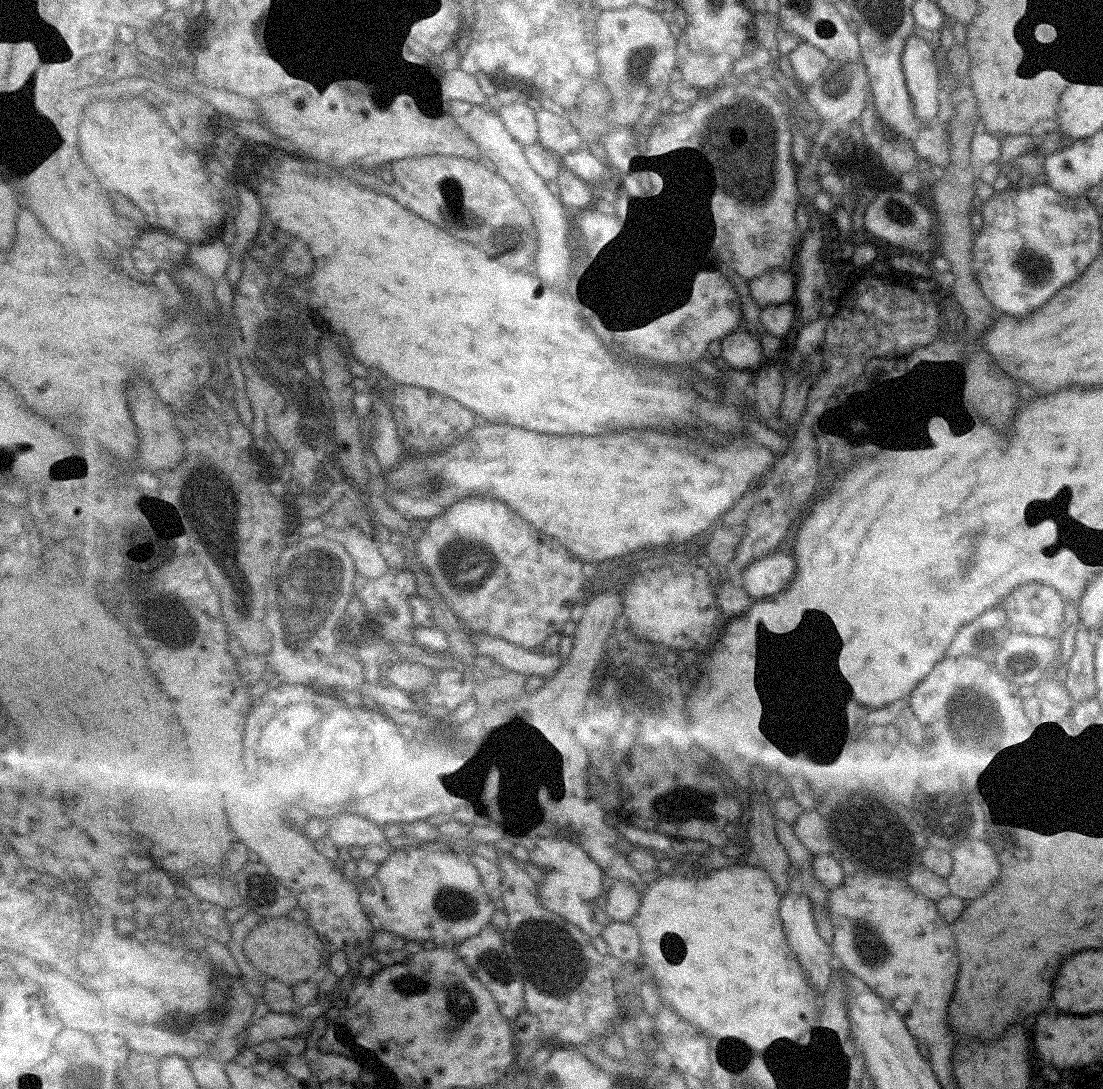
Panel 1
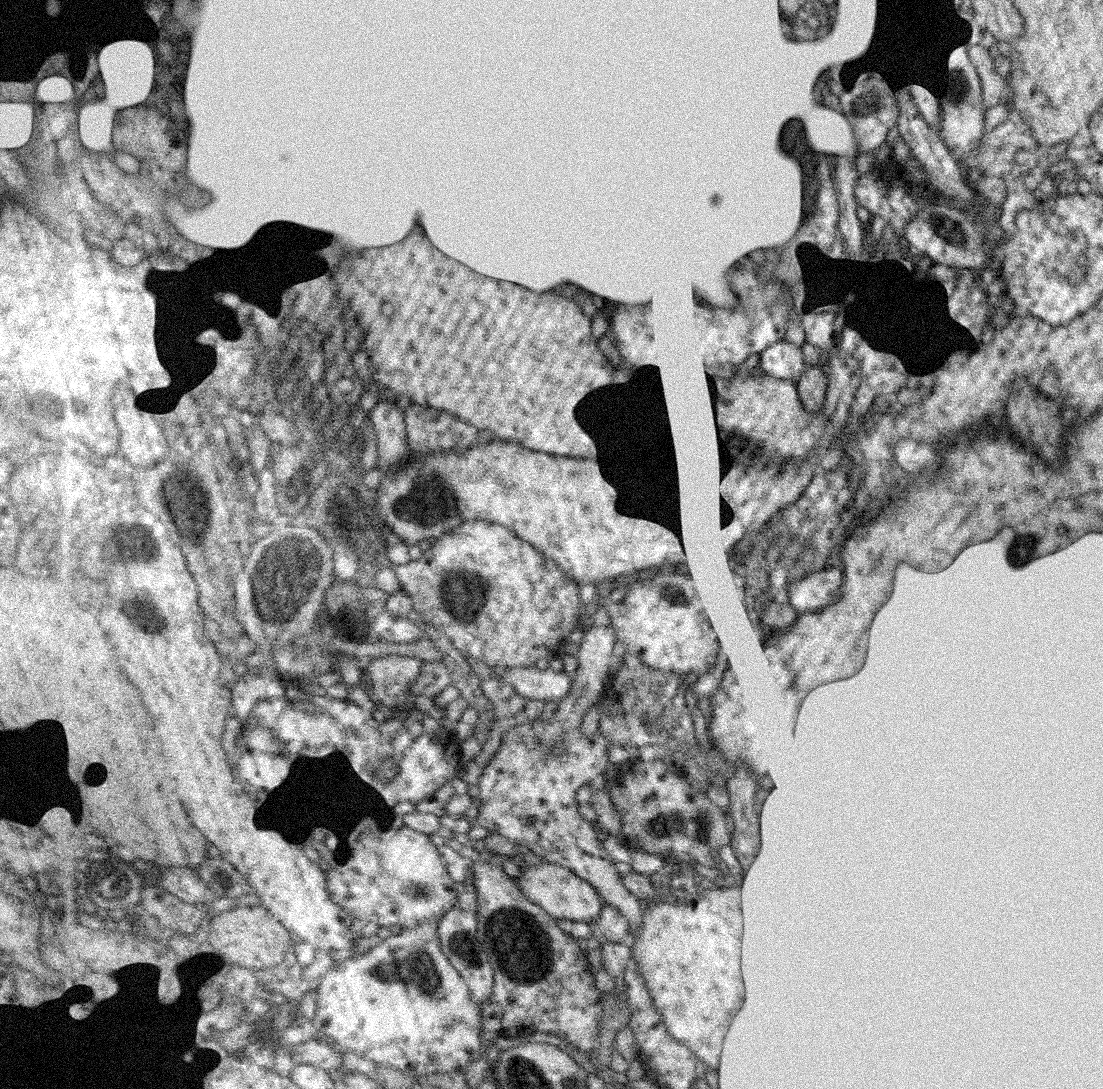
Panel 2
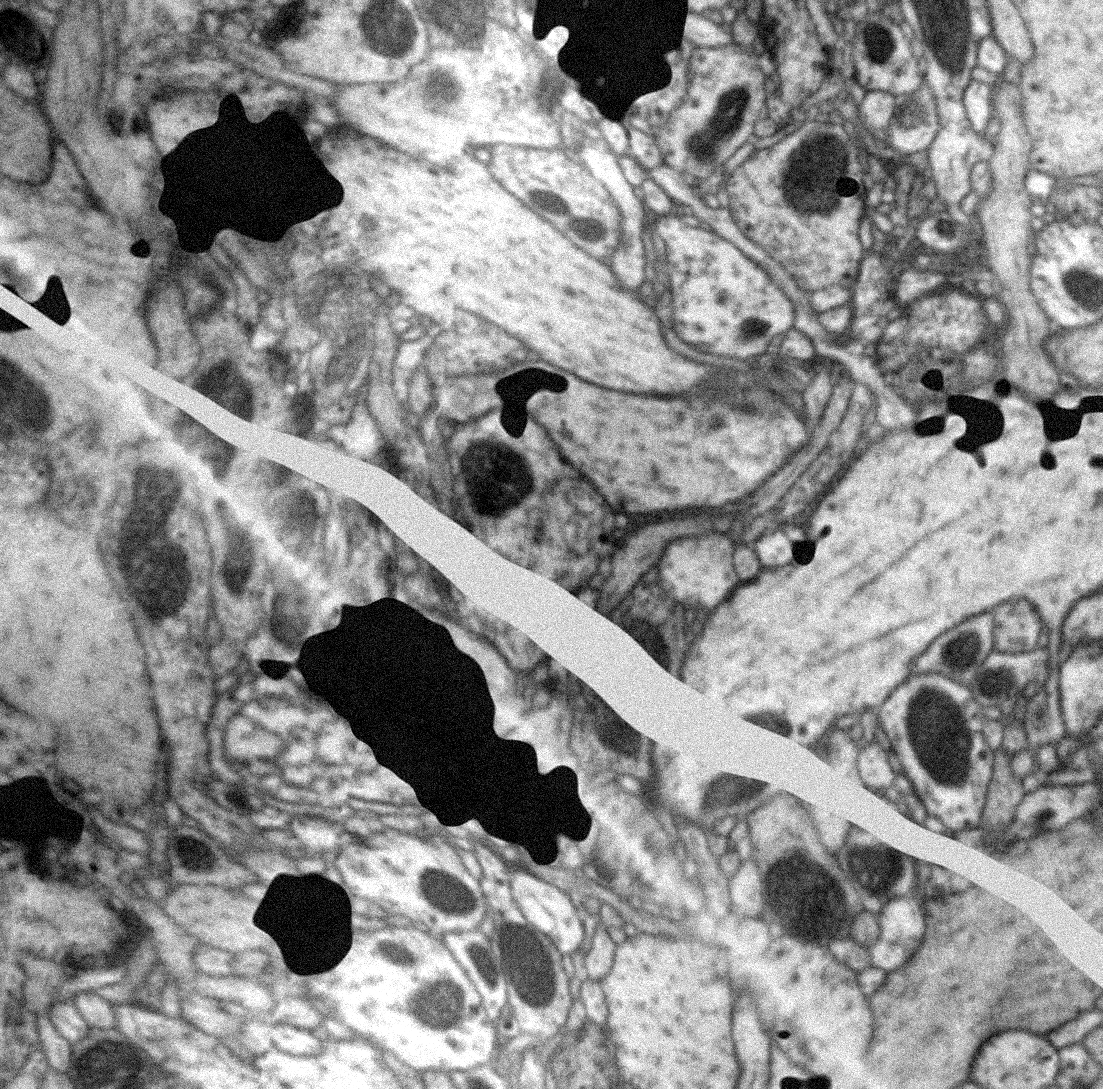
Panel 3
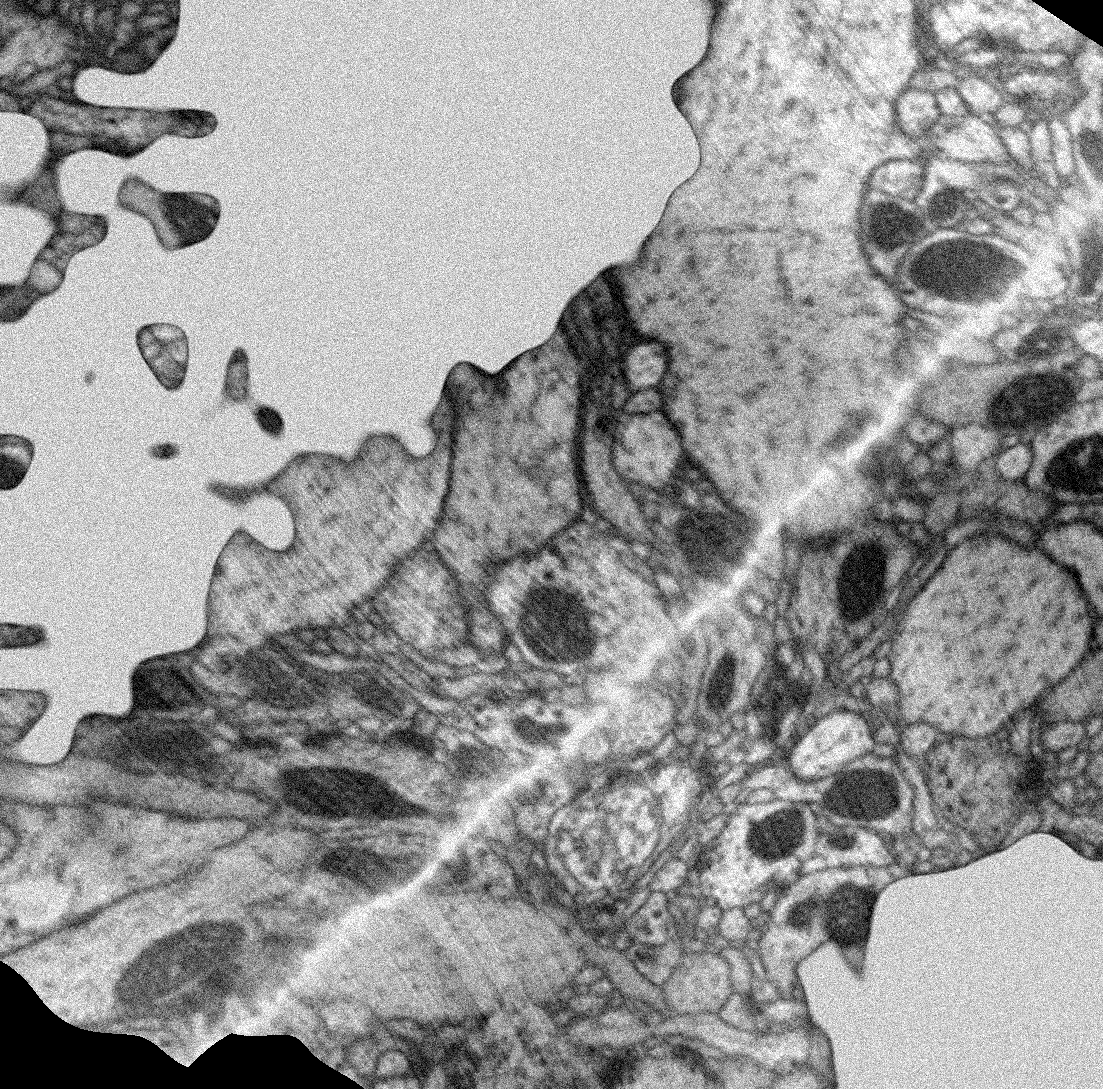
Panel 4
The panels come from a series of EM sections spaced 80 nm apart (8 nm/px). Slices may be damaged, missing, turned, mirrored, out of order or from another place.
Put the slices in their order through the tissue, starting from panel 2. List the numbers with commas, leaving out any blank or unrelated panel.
2, 1, 3, 4

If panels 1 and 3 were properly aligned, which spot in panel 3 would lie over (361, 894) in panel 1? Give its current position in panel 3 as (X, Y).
(340, 859)

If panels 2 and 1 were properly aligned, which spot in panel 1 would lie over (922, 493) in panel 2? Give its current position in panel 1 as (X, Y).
(880, 483)

